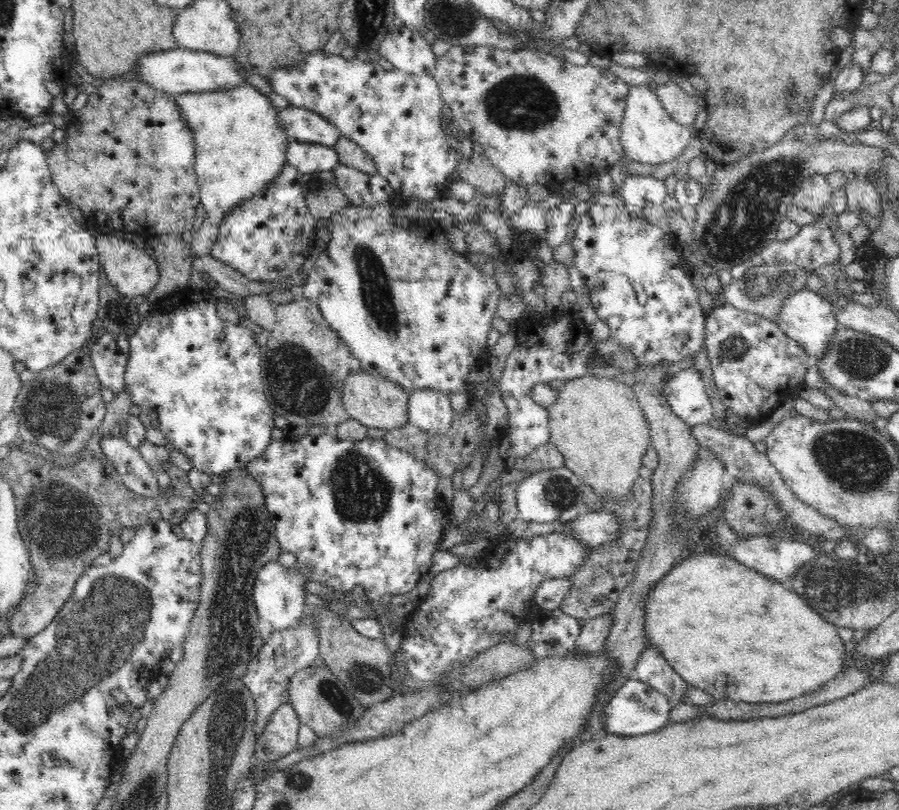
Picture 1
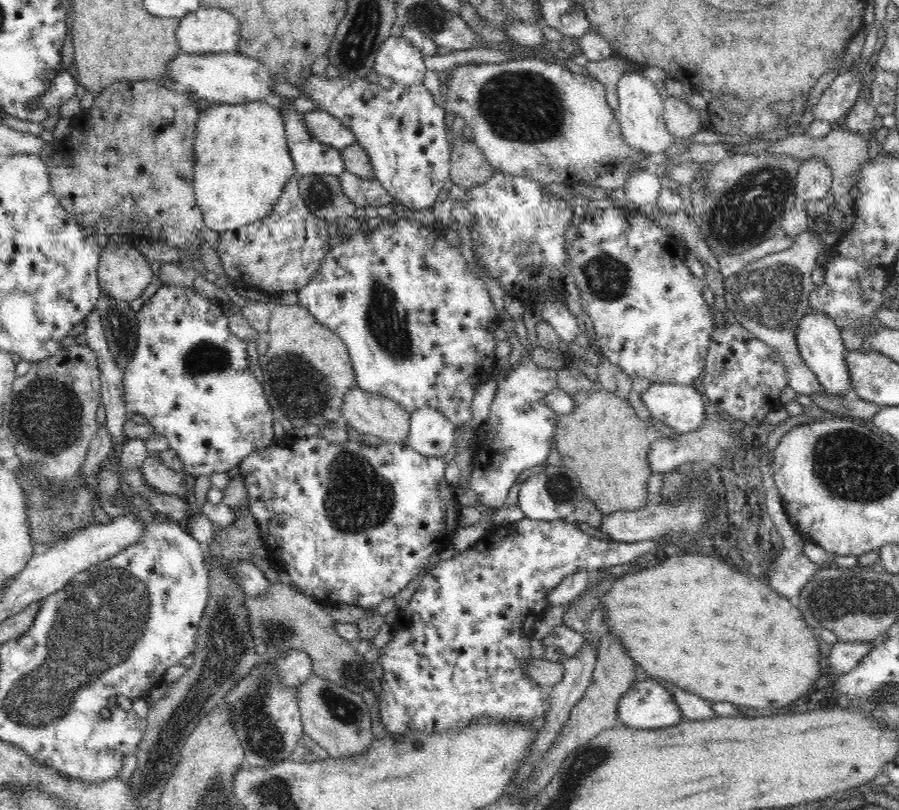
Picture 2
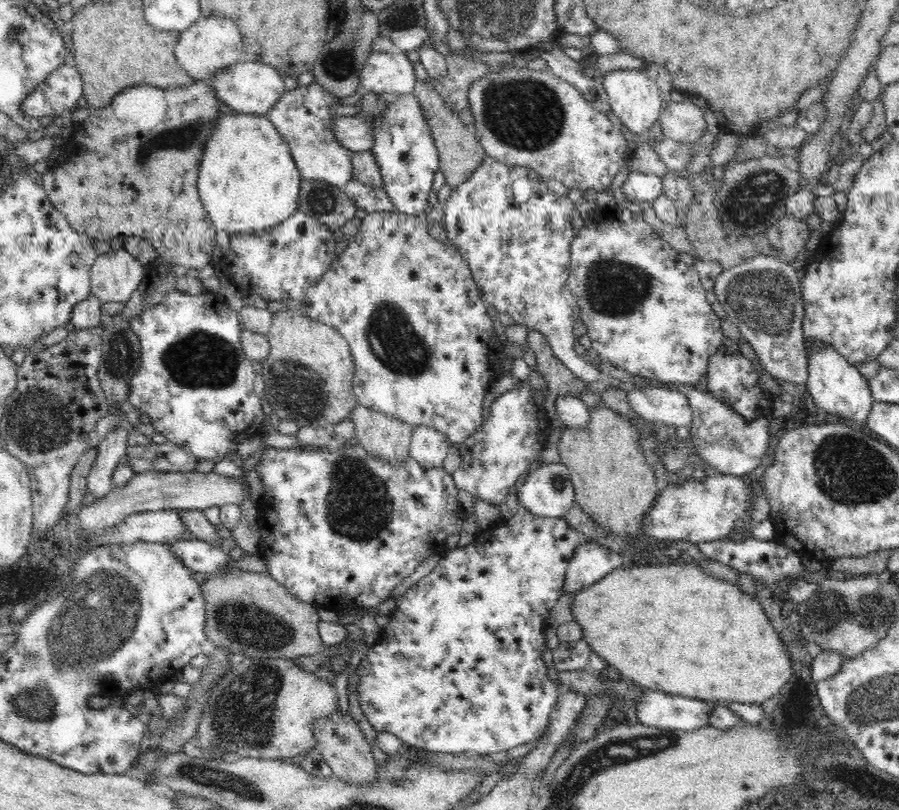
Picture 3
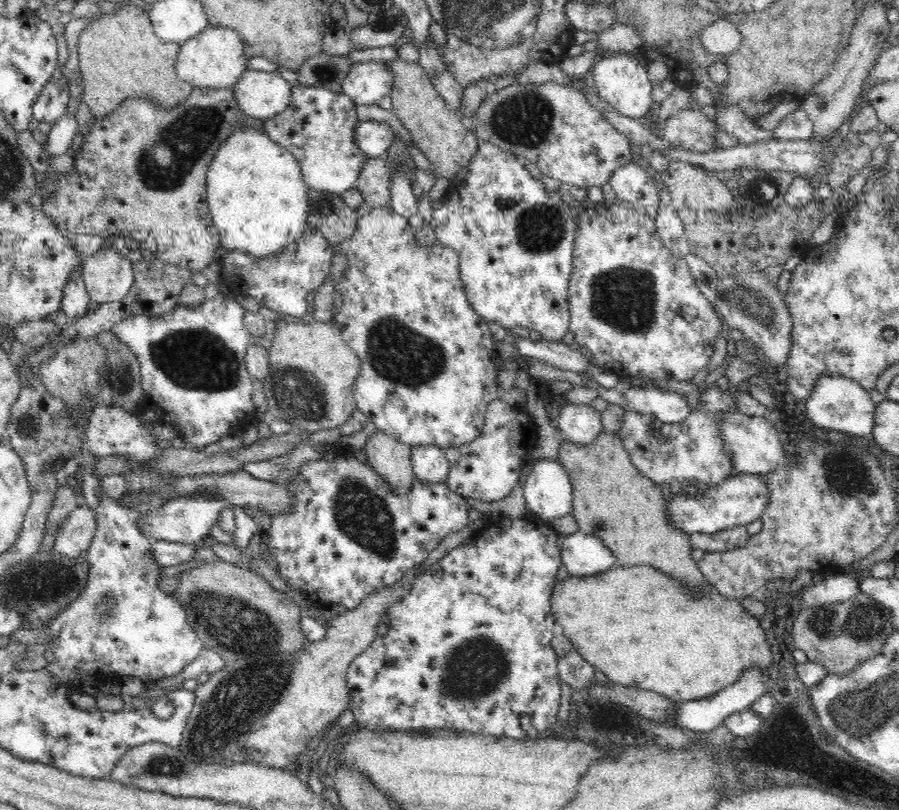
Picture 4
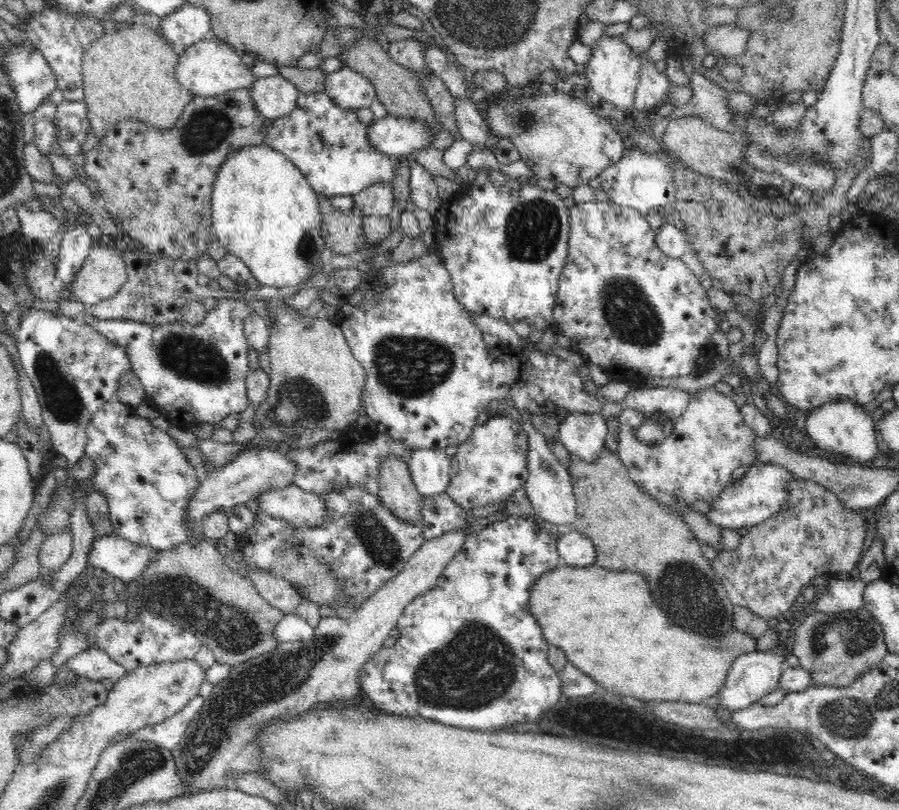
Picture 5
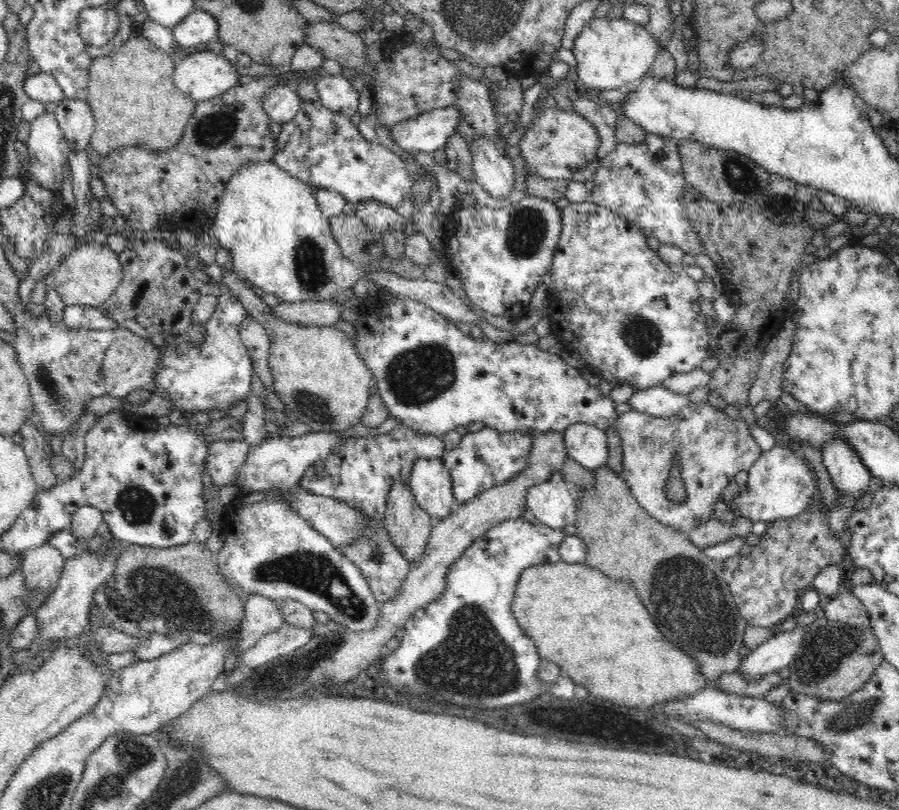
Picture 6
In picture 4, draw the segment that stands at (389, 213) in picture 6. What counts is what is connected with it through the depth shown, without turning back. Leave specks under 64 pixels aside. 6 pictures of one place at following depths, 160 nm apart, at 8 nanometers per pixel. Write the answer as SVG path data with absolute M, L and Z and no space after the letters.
M368 158L356 188L365 204L372 207L390 207L391 170L384 158Z

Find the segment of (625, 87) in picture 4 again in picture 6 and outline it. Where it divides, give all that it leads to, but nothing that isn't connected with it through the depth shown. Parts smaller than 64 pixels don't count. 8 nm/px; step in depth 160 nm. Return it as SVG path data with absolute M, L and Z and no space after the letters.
M594 16L577 34L572 53L576 57L579 84L585 89L618 90L628 83L640 81L651 73L658 56L659 44L653 40L648 27L626 20Z

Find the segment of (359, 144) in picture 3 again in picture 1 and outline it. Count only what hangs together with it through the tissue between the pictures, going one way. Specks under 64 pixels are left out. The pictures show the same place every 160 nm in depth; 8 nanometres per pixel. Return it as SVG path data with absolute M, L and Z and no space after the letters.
M288 107L279 112L280 123L288 140L316 143L332 148L340 140L340 131L320 114L301 107Z

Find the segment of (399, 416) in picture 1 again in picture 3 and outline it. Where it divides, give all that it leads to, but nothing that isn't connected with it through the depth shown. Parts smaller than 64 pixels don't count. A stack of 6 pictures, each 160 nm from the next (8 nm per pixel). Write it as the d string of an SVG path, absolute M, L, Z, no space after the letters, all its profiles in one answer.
M359 402L354 406L354 410L352 410L349 418L355 425L355 437L370 456L383 458L390 464L404 462L409 457L409 448L413 434L413 428L409 424L405 424L405 422L397 418L386 416L381 412L374 412L362 406Z

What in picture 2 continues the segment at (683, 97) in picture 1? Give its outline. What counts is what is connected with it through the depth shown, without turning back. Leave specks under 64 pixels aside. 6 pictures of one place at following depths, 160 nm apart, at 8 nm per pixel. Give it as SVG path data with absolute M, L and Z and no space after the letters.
M664 94L663 118L670 134L678 139L691 137L700 132L699 112L680 99Z

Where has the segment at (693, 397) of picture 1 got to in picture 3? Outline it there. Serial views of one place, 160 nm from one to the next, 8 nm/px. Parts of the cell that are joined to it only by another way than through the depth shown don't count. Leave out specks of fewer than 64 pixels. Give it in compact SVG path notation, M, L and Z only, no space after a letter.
M646 386L628 392L631 409L650 422L664 422L679 433L688 429L693 421L693 412L688 399L677 390L663 386Z

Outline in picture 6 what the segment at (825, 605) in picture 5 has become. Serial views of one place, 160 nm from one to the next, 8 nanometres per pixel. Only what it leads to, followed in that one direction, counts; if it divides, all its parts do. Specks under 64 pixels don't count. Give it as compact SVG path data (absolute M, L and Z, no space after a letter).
M846 587L842 594L832 597L826 604L825 617L832 622L844 623L848 626L857 626L861 630L871 628L868 610L864 604Z

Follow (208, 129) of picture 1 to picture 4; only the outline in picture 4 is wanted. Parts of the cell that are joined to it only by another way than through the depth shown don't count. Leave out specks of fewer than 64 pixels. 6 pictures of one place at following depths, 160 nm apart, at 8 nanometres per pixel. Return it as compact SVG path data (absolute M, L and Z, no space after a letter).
M243 126L233 131L232 136L230 136L224 144L220 145L218 152L216 152L216 156L214 156L214 160L212 160L210 166L208 166L206 187L206 198L209 211L212 215L214 226L220 233L221 245L226 249L239 250L244 254L249 254L254 258L260 259L266 258L266 256L280 254L286 246L290 246L290 244L294 244L294 242L298 242L298 240L304 238L304 233L302 232L306 230L306 226L309 224L307 219L310 207L308 207L308 189L303 180L300 165L292 153L288 152L283 146L276 144L265 132L256 131L256 129L248 129Z

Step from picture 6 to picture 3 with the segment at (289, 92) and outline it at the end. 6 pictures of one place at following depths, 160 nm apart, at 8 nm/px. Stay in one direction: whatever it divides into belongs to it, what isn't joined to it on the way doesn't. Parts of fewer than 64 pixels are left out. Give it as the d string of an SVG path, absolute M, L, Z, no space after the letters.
M243 60L204 82L214 88L216 97L221 103L228 105L230 111L236 114L267 115L286 91L284 81L284 77L274 67L262 62Z

